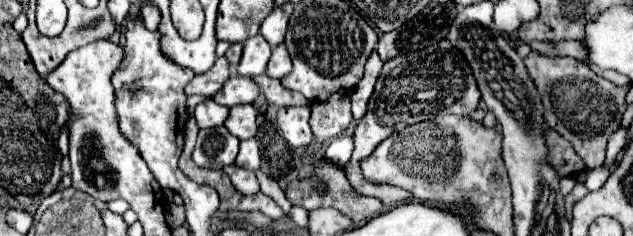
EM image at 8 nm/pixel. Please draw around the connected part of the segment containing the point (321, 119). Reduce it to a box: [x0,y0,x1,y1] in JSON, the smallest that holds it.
[304,94,352,156]

